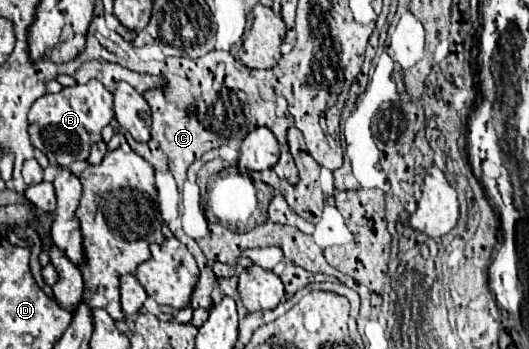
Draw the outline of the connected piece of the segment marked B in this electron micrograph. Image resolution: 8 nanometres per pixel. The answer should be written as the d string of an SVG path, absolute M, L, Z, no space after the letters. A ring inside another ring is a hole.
M95 79L85 85L63 87L59 93L39 97L29 111L29 137L35 149L53 165L85 161L93 143L101 141L101 129L113 119L113 95Z

